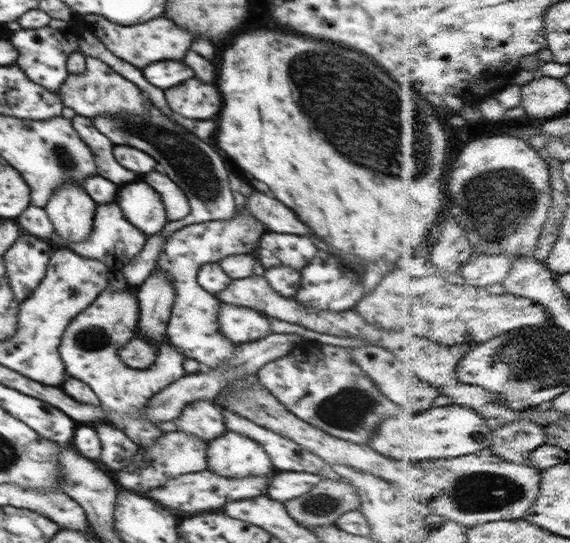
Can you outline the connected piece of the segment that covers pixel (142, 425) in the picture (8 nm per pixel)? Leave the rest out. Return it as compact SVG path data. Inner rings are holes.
M107 286L85 310L71 319L63 331L58 349L69 377L89 384L99 396L102 409L107 410L106 415L113 418L112 423L123 426L122 431L140 449L144 449L165 434L155 422L144 418L144 406L148 405L152 396L185 376L187 372L183 366L186 356L172 344L162 345L156 361L145 370L130 368L120 359L120 348L138 336L139 310L138 298L129 288L117 290Z

